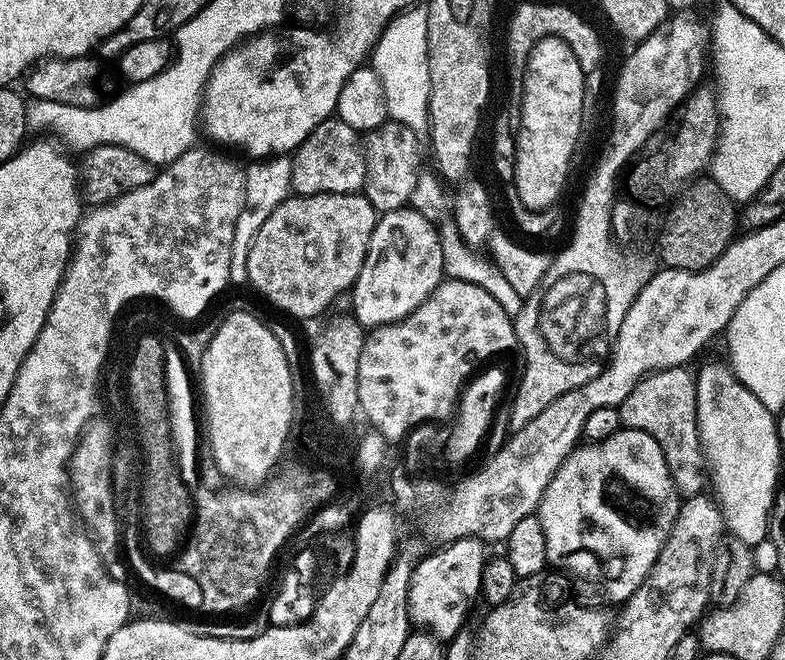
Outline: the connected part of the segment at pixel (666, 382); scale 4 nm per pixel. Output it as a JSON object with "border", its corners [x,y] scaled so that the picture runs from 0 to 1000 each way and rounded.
{"border":[[[875,556],[854,558],[822,570],[787,620],[796,650],[822,655],[833,664],[833,670],[838,670],[861,739],[871,755],[898,750],[904,727],[899,714],[897,677],[892,668],[887,570],[876,562]]]}

